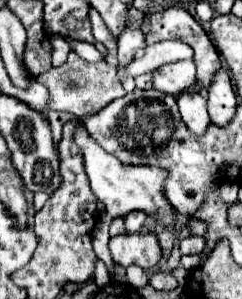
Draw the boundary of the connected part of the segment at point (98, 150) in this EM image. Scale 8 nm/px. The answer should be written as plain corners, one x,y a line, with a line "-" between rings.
77,127
73,131
73,143
79,147
81,157
83,157
83,165
85,165
85,173
89,177
91,183
91,191
95,193
95,197
105,205
105,211
111,217
117,215
127,215
131,211
145,211
147,215
155,215
157,223
163,227
173,225
175,217
171,213
171,205
165,199
165,195
161,193
161,185
167,177
165,169
159,167
129,167
123,165
121,161
117,161
117,157
113,157
111,153
107,153
87,131
85,127

